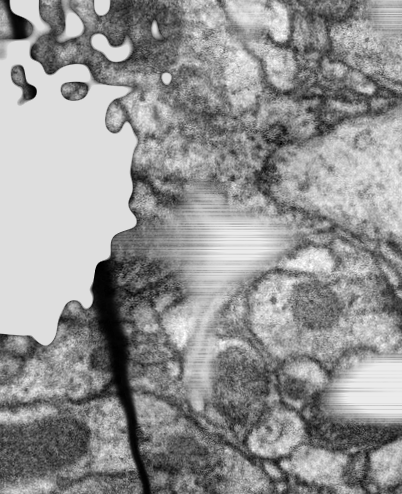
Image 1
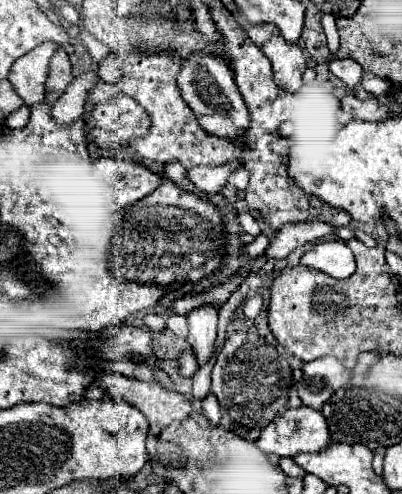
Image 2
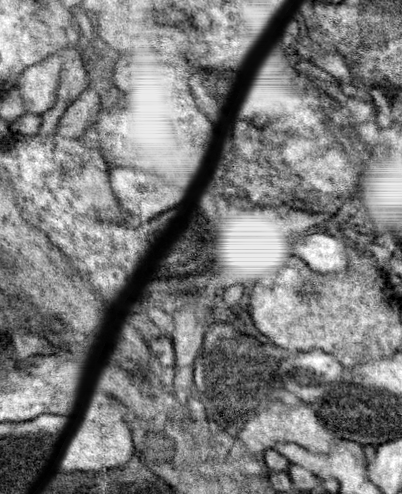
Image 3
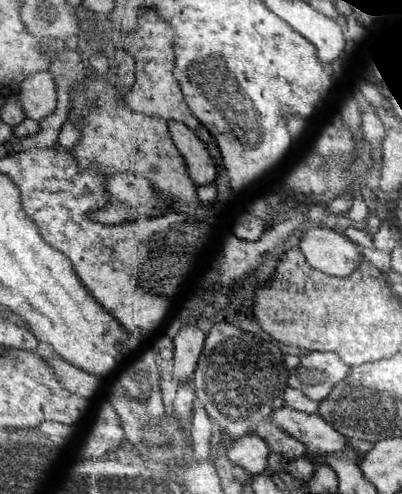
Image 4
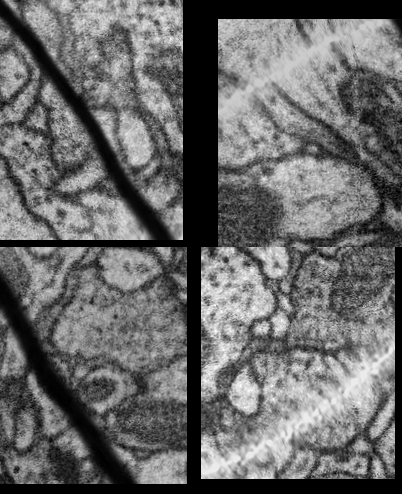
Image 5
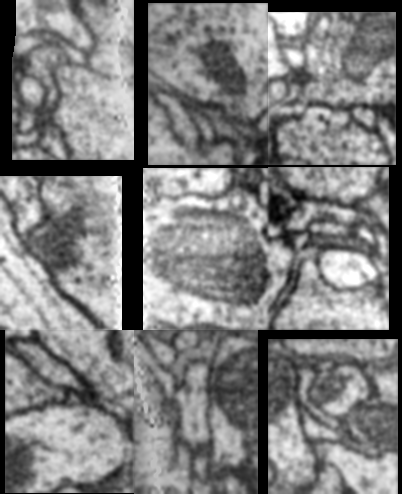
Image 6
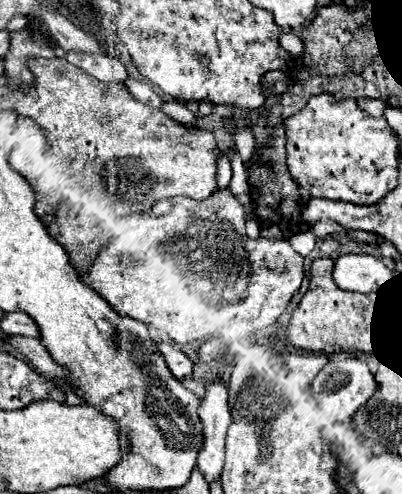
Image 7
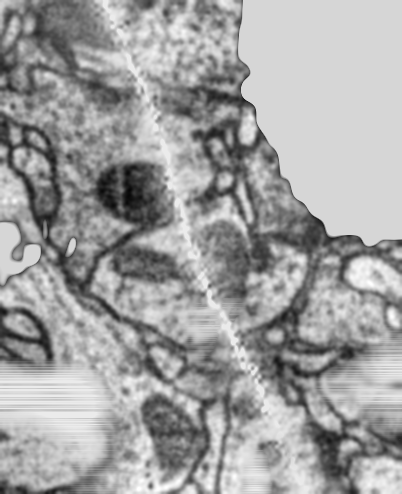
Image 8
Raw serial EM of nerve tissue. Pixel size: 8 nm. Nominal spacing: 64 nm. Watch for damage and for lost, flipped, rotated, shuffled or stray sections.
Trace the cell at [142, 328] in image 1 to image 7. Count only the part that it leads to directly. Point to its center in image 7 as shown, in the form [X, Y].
[208, 351]

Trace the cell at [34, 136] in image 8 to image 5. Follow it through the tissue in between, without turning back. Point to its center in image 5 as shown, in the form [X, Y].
[38, 121]

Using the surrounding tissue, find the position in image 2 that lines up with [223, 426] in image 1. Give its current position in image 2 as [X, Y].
[236, 423]

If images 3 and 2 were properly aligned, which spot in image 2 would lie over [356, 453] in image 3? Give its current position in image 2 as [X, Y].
[363, 457]

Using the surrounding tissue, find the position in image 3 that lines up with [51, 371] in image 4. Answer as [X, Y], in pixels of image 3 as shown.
[63, 373]

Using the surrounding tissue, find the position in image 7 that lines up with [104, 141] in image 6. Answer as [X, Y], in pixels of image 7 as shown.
[84, 134]

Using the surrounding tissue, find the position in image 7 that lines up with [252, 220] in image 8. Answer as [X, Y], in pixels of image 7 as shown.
[250, 223]

